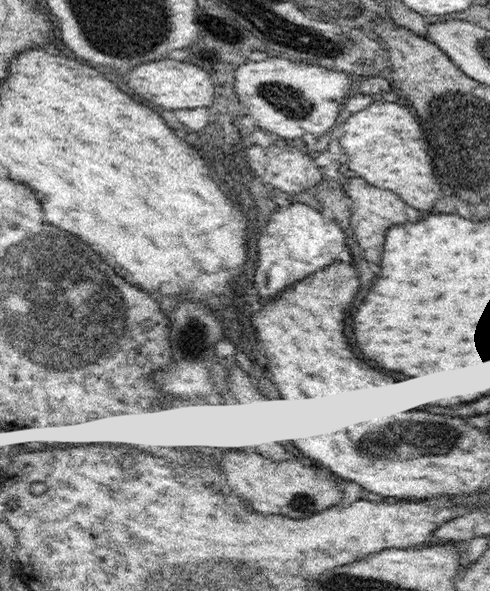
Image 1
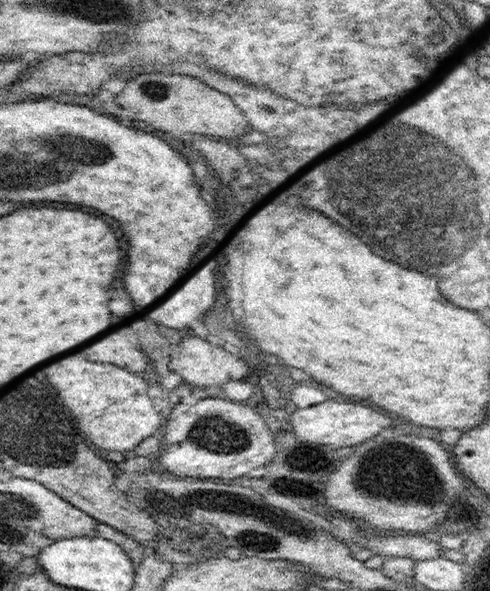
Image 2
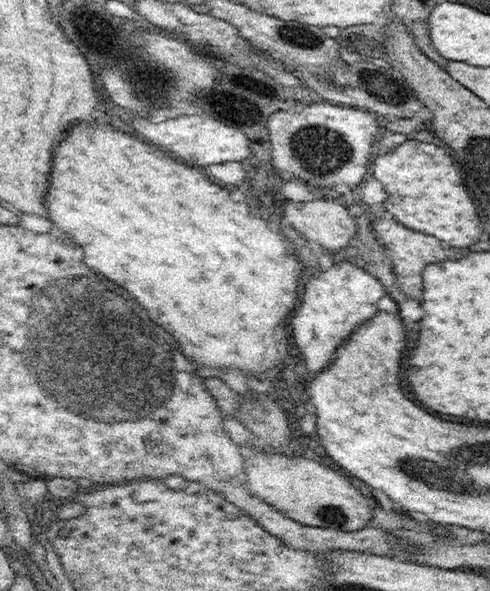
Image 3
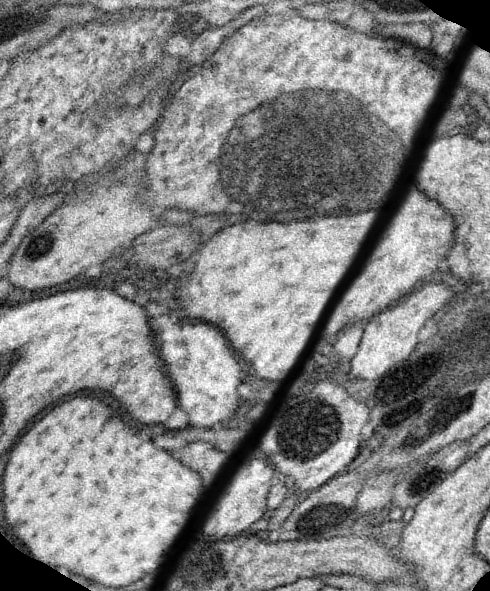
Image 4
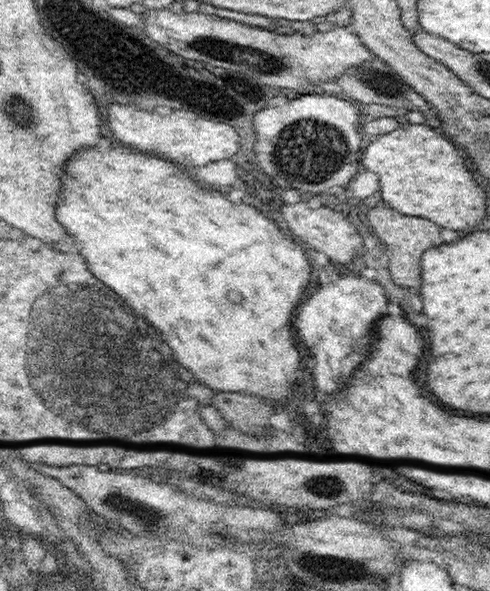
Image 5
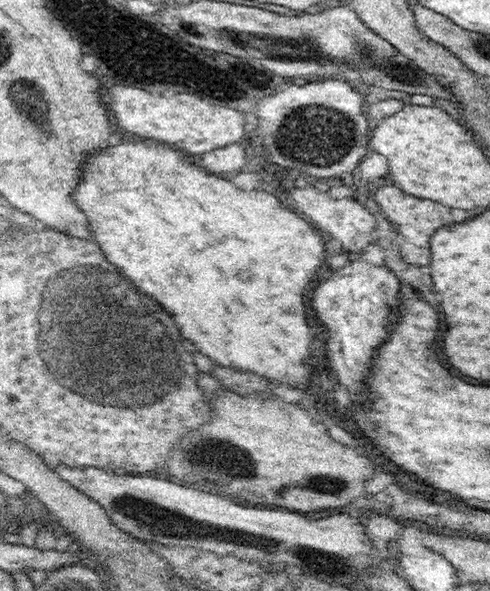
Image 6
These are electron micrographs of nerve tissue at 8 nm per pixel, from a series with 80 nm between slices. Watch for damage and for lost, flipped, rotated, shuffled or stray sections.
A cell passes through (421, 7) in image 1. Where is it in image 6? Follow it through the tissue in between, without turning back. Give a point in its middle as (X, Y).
(489, 2)

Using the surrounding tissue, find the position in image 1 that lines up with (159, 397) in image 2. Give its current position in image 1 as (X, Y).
(338, 149)

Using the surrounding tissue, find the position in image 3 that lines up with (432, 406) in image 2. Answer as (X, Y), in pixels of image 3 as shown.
(106, 141)

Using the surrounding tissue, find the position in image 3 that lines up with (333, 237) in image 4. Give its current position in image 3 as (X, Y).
(152, 287)

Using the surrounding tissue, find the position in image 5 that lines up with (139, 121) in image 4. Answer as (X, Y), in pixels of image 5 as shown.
(170, 480)

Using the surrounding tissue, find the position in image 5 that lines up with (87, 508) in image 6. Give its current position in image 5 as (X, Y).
(77, 508)

